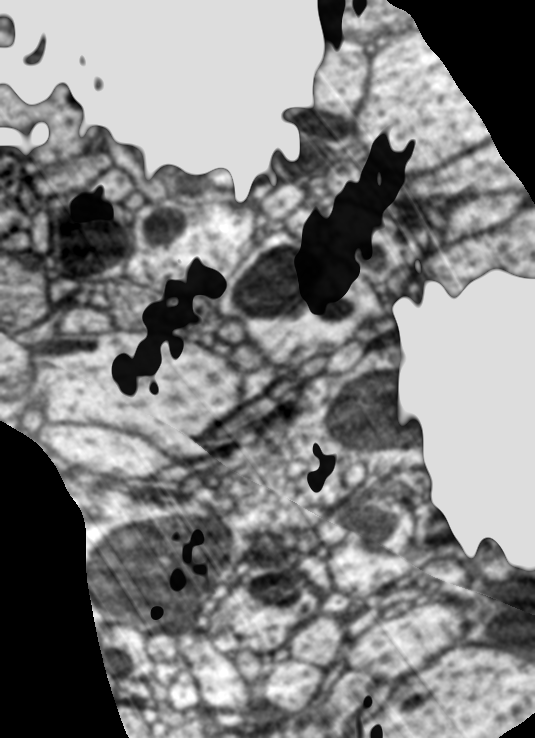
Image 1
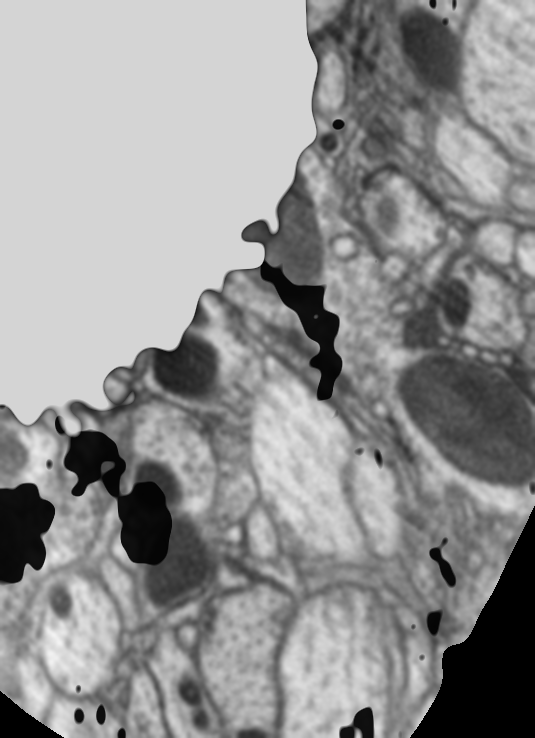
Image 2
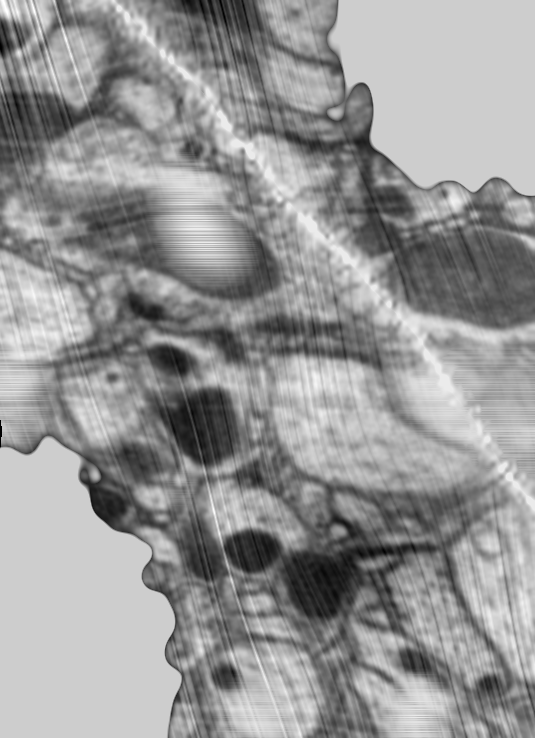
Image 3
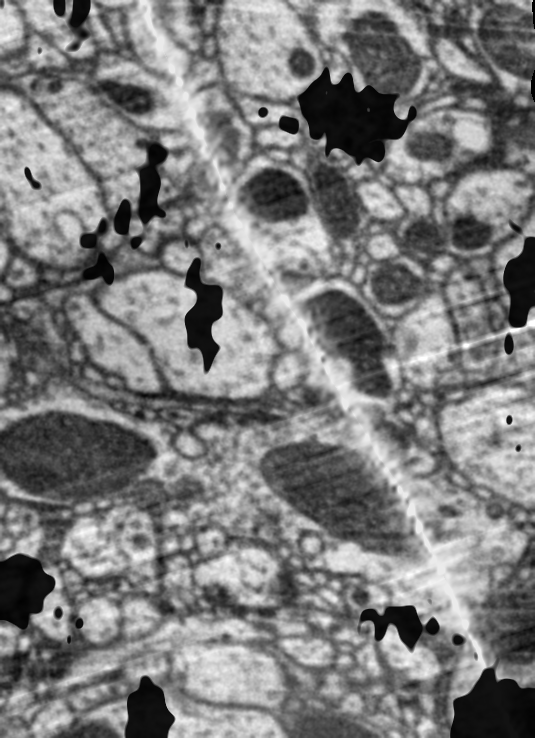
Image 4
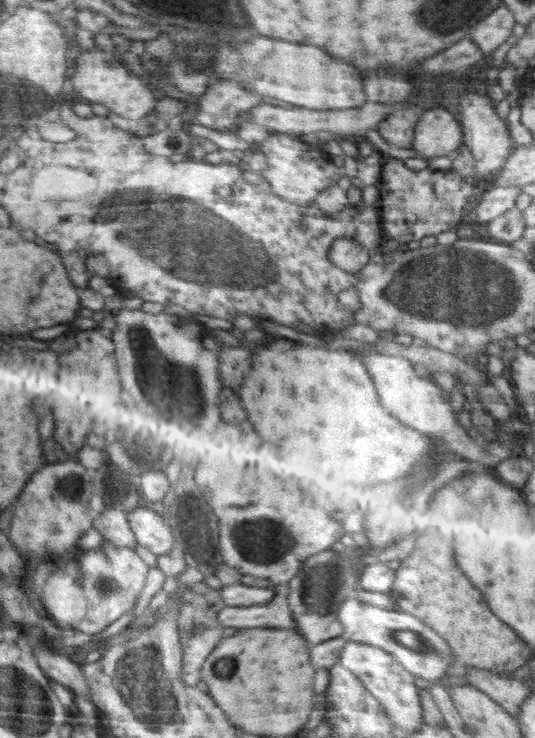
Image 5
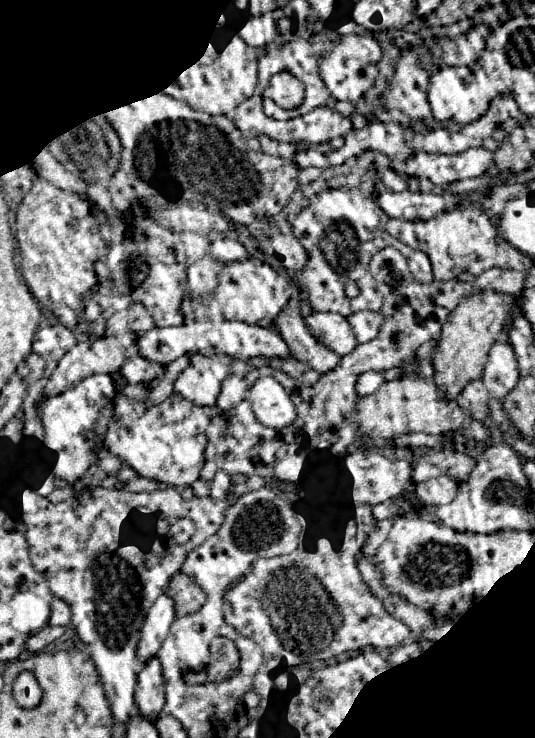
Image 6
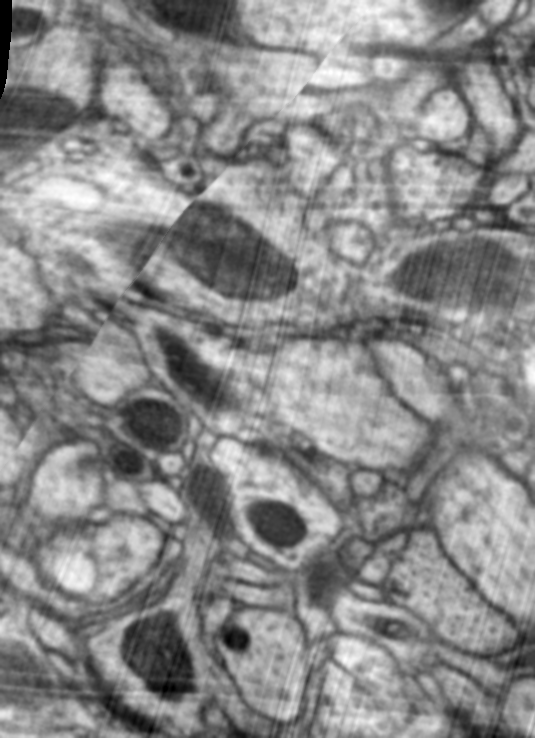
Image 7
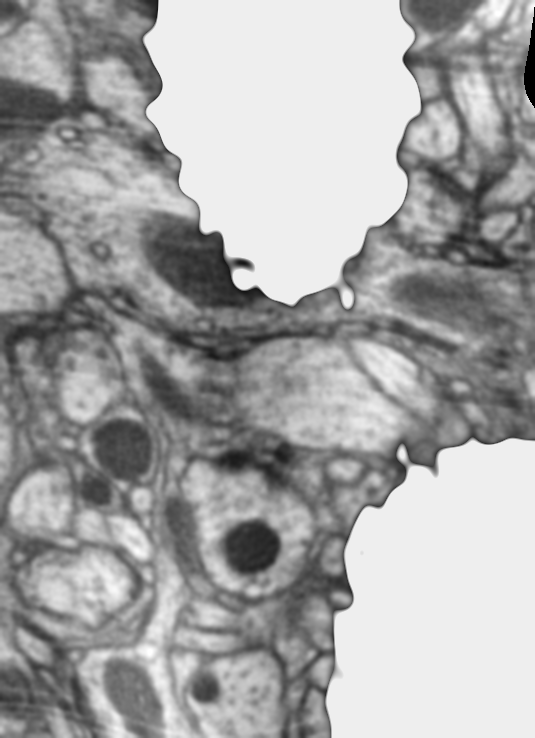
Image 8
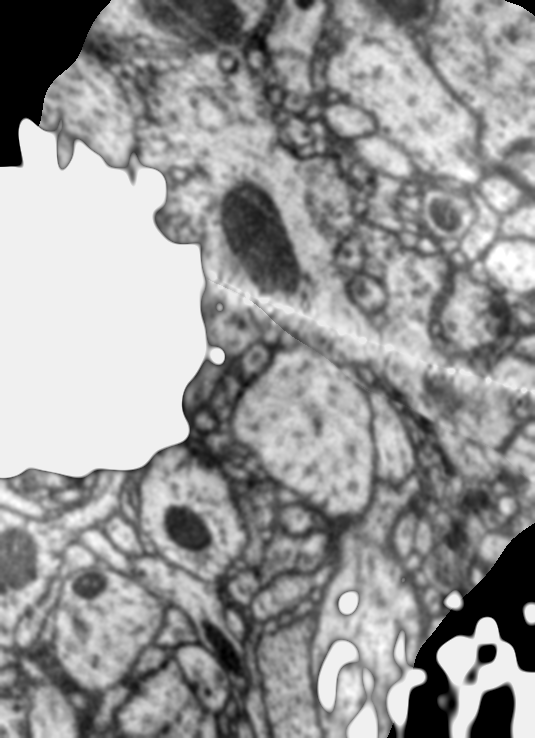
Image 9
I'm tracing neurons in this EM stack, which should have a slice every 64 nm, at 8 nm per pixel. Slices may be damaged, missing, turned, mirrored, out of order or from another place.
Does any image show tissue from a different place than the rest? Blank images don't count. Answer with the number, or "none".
6

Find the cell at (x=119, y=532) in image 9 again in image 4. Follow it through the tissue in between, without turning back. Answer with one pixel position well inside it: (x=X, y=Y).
(x=267, y=137)

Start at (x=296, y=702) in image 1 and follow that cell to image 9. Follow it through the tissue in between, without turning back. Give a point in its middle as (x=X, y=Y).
(x=520, y=266)

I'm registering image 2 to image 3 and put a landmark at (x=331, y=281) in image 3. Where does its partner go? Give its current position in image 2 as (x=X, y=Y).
(x=356, y=326)

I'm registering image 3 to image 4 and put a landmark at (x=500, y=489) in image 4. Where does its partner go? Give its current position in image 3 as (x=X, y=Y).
(x=28, y=267)

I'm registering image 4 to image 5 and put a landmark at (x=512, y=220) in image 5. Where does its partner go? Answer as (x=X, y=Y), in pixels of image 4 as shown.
(x=14, y=525)

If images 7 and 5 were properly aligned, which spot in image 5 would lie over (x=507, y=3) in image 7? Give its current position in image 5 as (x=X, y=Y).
(x=502, y=25)

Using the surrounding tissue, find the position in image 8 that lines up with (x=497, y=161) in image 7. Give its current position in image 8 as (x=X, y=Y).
(x=488, y=189)

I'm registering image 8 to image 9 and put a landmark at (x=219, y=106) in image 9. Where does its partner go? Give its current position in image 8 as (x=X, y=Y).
(x=91, y=171)

